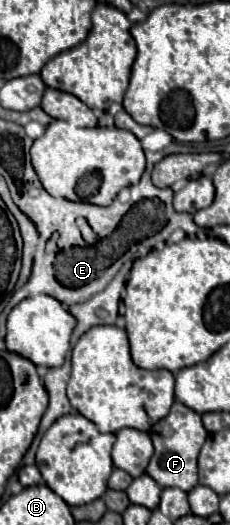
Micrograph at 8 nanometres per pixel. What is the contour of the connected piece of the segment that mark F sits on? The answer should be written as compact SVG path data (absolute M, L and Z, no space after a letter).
M175 401L169 415L165 419L161 419L159 423L155 423L151 427L149 435L153 441L155 453L149 461L147 475L157 479L157 483L161 483L161 487L179 487L183 491L191 491L199 483L197 481L197 455L207 437L207 429L203 427L201 415L195 413L193 409L189 409L187 405Z

